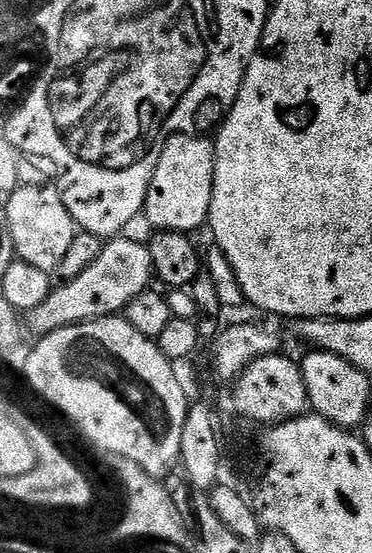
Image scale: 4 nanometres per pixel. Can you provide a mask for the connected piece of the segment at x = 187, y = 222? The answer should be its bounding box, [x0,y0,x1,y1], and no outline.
[142,132,215,234]

